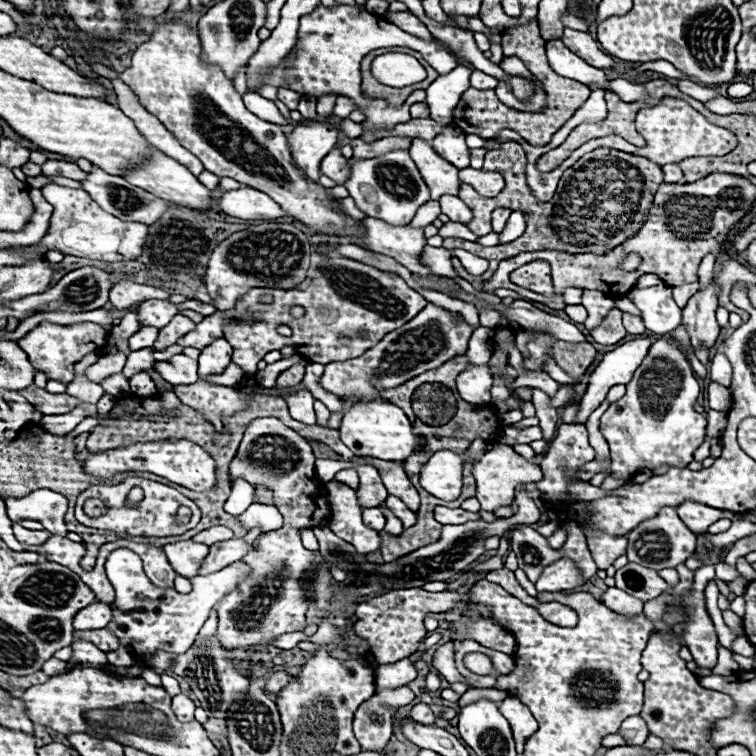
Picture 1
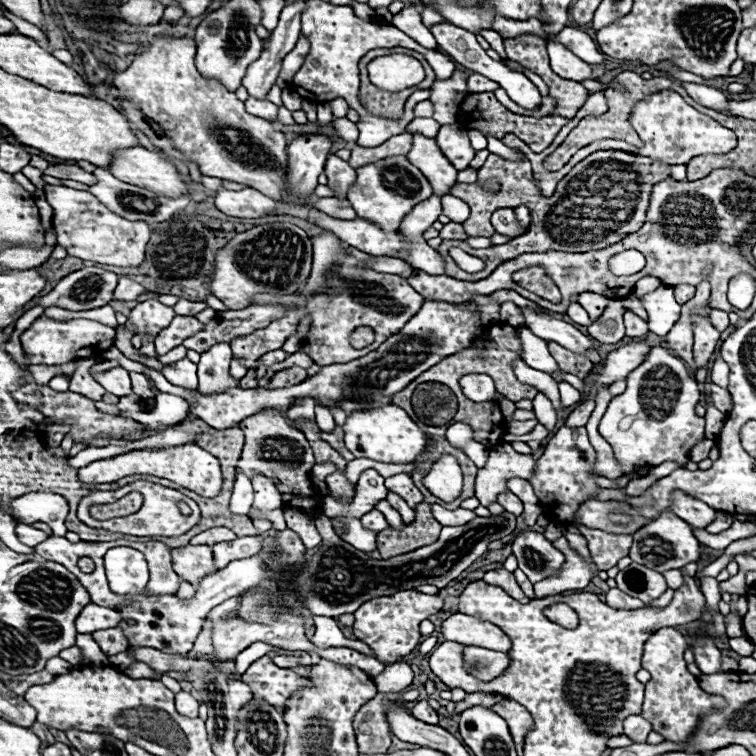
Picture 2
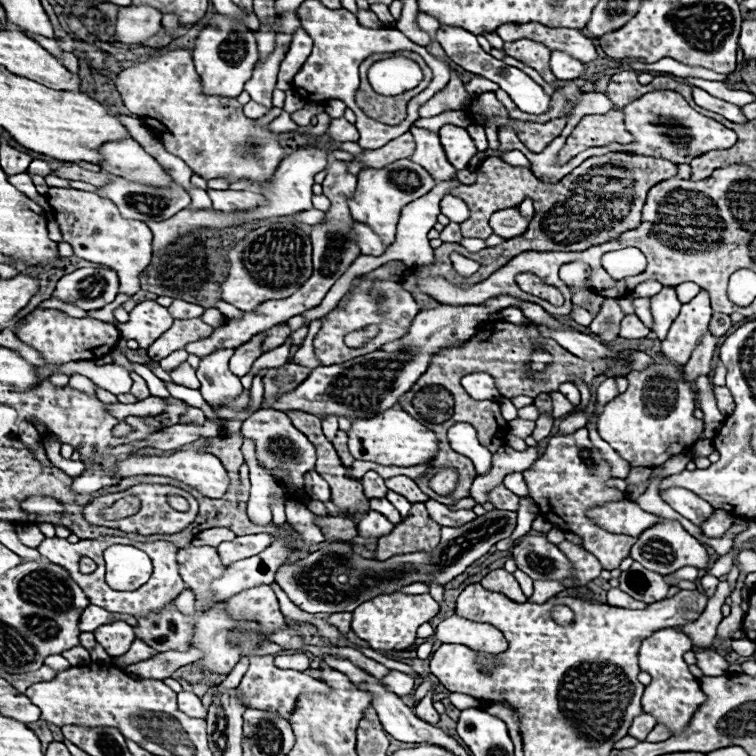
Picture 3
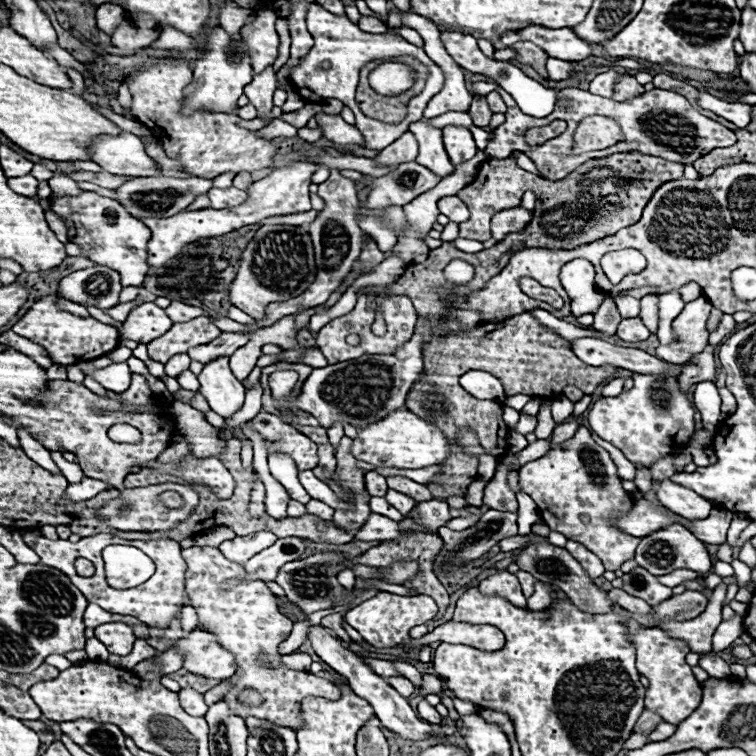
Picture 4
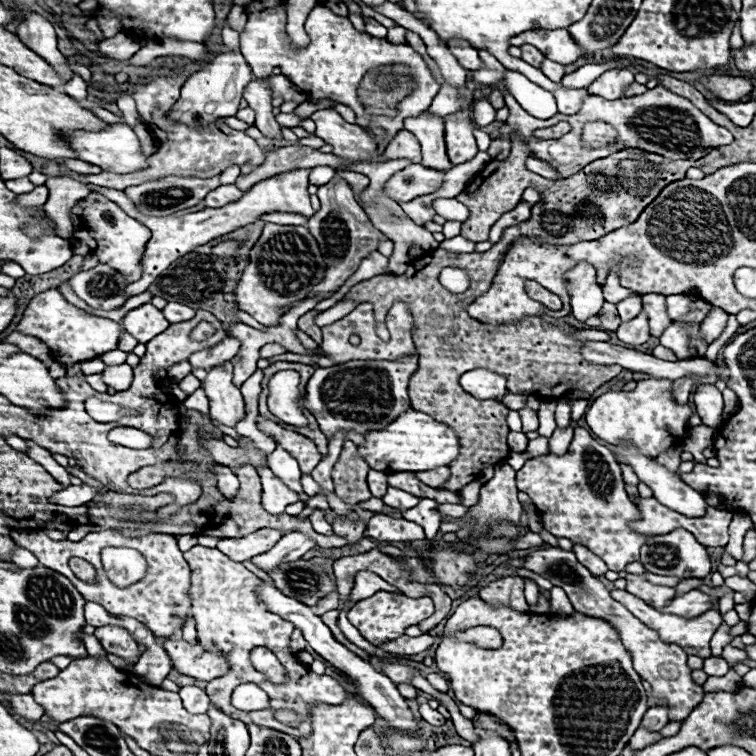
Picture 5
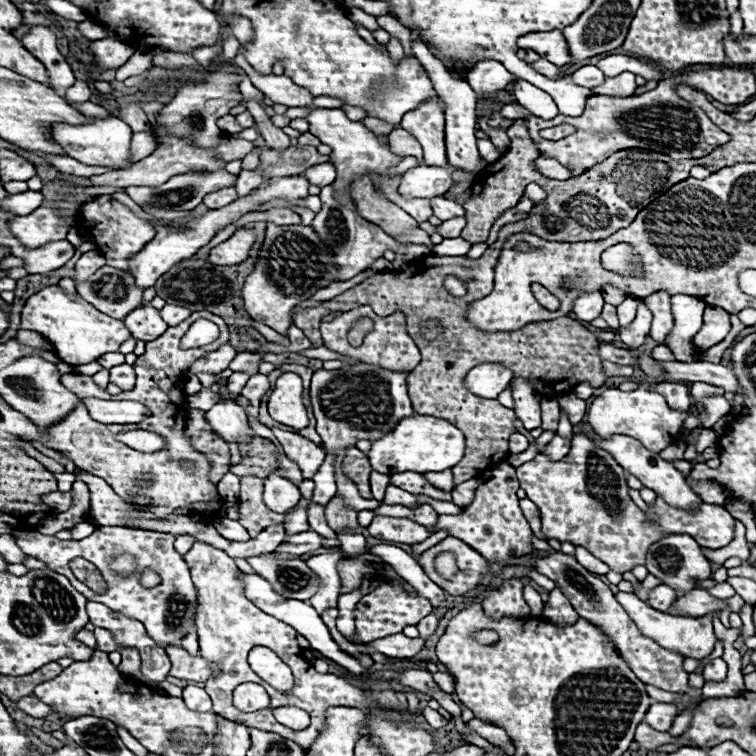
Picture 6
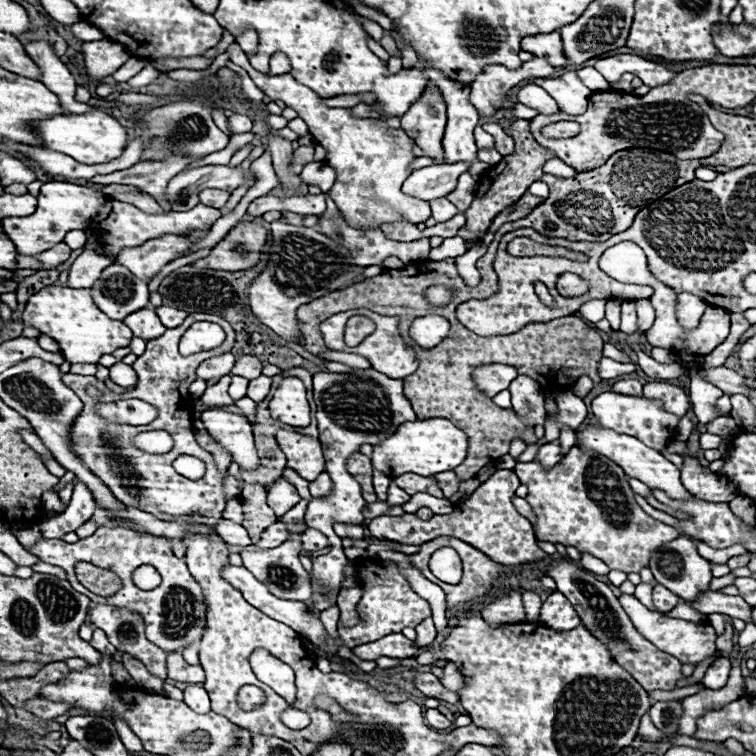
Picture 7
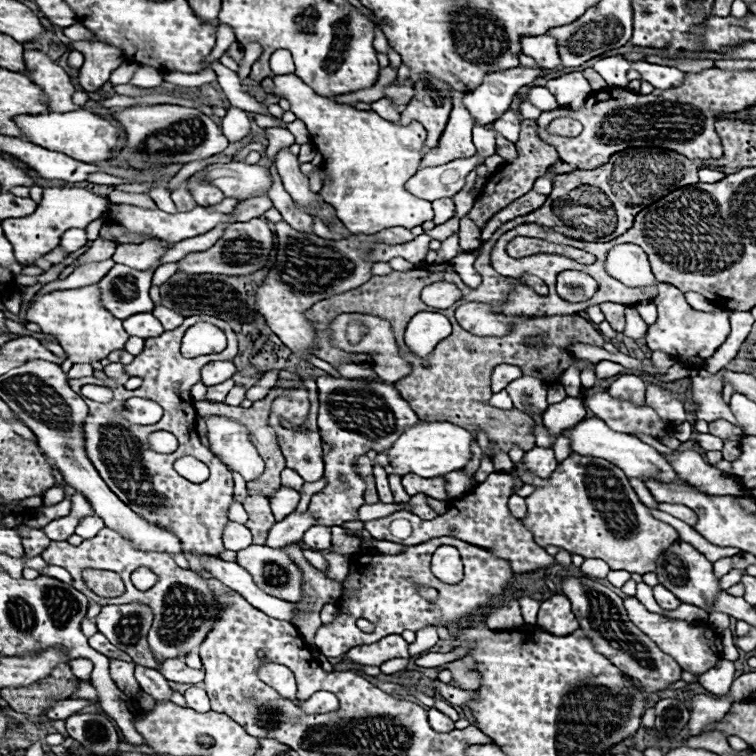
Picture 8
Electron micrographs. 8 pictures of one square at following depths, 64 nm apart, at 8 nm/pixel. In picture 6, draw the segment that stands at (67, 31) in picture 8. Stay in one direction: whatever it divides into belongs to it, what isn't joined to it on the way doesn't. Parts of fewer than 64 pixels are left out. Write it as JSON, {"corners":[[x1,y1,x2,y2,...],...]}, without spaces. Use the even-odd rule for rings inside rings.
{"corners":[[87,19,84,22,78,24,78,28,82,35,88,38,90,41,100,40,107,37,107,32,104,27,92,19]]}

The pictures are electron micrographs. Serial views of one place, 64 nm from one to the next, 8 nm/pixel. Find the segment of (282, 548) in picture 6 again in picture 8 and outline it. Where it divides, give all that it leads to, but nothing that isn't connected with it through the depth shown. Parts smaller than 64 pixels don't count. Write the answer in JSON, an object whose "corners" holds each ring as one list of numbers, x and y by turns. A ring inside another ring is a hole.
{"corners":[[312,526,306,530,304,538,302,538,304,548,308,550,328,550,332,546,332,534,330,534,330,528,324,528,324,526]]}

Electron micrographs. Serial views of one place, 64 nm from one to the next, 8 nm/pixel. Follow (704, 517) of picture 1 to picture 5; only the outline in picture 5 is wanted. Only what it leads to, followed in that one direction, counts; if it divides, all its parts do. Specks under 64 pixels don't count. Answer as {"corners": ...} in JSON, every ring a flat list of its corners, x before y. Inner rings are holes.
{"corners":[[618,444,616,456,634,468,638,478,654,490,654,498,660,504,664,504,670,510,680,512,688,518,704,516,704,512,708,508,706,498,700,492,696,492,694,488,688,488,678,478,678,474,672,474,664,466,656,464,656,460,648,460,644,454,636,452,636,448,632,448,630,444,628,446]]}

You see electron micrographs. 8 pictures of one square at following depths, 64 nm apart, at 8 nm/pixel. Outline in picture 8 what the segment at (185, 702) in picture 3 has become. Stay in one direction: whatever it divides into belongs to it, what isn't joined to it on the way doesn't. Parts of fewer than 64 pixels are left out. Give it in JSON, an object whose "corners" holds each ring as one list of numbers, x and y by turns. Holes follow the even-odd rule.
{"corners":[[196,684,196,686,188,688,188,690,184,692,184,698,186,698,188,708,192,708,192,710,196,710,196,712,200,712,200,714,204,714,204,712,208,712,208,710,210,710,208,696,206,696,206,692,204,692,202,684]]}

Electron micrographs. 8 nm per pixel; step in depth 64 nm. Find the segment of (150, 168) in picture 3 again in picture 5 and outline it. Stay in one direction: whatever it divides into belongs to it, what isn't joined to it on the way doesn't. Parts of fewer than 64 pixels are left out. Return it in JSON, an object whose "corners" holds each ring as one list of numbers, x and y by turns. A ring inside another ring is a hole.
{"corners":[[110,124,102,132,74,132,70,136,70,144,78,152,80,160,96,164,96,166,100,166,102,170,108,170,108,172,128,174,128,172,140,172,148,166,148,156,142,154,140,140,130,126]]}

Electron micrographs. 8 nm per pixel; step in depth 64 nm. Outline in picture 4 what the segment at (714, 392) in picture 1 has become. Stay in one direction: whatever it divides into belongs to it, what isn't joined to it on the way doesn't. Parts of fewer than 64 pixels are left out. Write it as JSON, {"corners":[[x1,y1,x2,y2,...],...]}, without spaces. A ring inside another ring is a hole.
{"corners":[[720,388,718,392,720,392,720,398,722,398,722,414,730,416,736,410,736,400,734,400,734,396,726,388]]}

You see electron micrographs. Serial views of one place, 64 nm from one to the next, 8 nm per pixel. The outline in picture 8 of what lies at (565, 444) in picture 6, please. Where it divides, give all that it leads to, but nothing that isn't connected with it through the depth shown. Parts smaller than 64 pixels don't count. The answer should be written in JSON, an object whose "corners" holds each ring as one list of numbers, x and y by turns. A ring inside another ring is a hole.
{"corners":[[534,446,532,450,526,452,524,464,528,466,530,472,534,472,540,478,548,478,558,466,558,462,554,458,554,450,552,448,540,448,540,446]]}

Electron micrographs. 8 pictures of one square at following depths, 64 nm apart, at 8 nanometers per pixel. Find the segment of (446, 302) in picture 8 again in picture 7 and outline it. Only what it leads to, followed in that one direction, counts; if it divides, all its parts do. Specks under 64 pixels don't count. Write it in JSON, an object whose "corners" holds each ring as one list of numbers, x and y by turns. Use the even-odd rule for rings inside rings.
{"corners":[[432,286,428,288,428,302,432,304,446,304,452,296,452,290,446,286]]}

